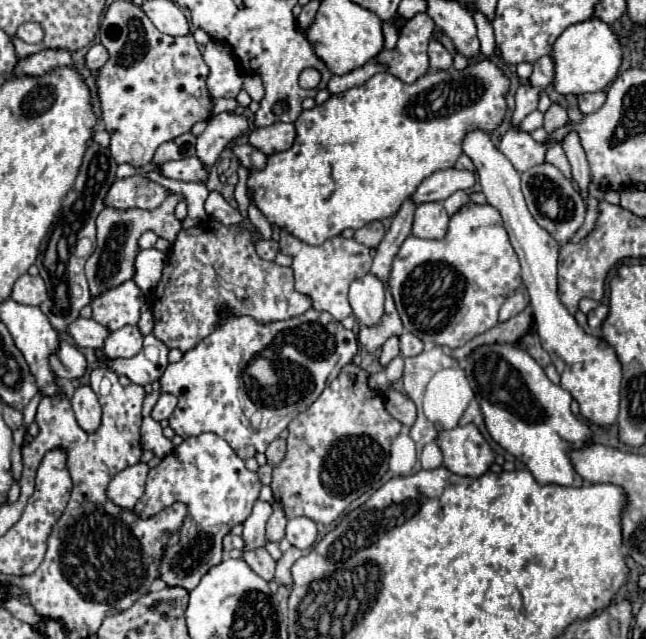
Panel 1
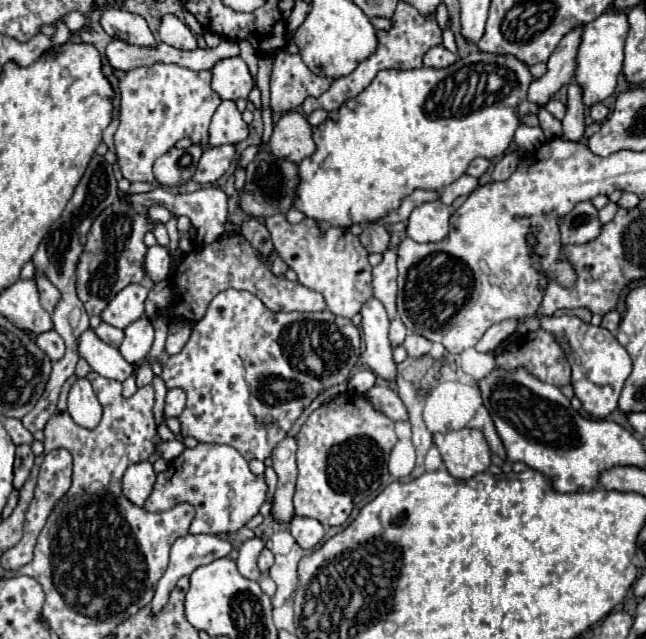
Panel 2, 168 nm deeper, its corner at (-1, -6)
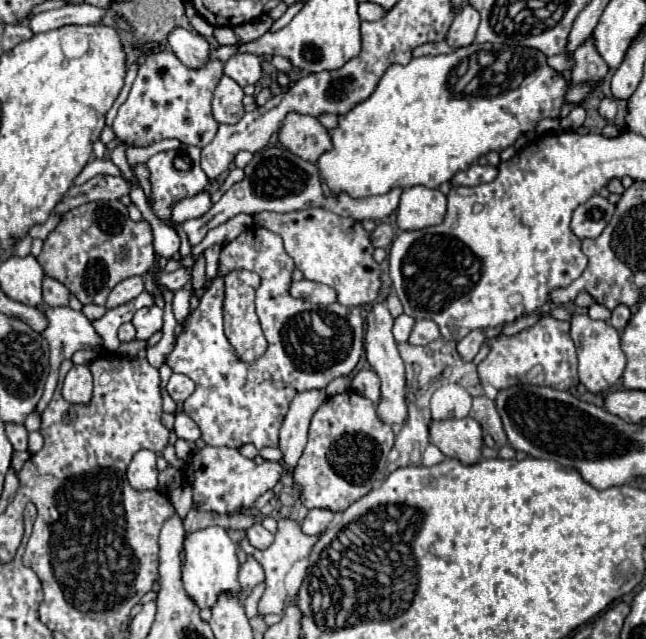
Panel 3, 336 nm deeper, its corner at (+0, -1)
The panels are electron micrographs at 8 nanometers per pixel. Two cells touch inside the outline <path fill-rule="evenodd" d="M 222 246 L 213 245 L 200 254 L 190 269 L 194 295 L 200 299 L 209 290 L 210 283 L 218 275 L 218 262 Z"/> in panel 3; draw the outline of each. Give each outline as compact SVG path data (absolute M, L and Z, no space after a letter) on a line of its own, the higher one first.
M213 245L204 250L204 258L206 258L206 279L201 289L194 291L194 295L197 299L200 299L205 292L209 290L210 283L218 275L218 262L220 257L222 246Z
M204 253L195 259L194 266L190 271L194 291L201 289L206 279L206 258L204 258Z

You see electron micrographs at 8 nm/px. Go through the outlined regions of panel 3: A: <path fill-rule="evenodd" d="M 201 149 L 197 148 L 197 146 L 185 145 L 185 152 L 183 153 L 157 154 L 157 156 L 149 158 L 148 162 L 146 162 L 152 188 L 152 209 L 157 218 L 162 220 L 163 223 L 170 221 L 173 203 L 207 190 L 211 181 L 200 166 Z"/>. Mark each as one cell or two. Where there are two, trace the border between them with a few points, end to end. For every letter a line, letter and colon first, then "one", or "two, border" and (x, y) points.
A: one

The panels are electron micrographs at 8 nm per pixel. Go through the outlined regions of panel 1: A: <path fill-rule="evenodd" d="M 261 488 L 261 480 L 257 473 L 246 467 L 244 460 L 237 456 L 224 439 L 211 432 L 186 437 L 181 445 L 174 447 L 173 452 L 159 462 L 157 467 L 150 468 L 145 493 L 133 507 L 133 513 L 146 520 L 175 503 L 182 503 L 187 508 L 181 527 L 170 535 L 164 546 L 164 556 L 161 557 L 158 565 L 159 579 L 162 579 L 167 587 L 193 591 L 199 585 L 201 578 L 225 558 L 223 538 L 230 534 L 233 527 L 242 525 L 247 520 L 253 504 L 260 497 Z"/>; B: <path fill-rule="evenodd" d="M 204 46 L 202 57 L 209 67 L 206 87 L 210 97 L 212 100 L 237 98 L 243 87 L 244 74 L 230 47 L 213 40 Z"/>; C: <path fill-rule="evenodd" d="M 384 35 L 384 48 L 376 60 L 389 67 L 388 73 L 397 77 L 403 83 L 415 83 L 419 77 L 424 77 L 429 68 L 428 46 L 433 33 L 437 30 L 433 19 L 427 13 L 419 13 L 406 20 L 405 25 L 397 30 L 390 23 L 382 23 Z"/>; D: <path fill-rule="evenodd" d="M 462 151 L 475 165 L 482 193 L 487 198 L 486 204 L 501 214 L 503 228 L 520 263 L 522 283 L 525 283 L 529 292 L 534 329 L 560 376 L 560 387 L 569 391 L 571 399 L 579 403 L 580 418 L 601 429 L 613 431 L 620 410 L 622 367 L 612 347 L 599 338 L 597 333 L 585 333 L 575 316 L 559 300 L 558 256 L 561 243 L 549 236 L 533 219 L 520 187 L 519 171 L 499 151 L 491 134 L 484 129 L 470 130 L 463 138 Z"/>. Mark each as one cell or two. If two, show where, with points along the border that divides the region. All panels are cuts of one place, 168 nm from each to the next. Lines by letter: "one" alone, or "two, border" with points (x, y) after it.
A: one
B: one
C: two, border (398, 30), (396, 45), (390, 50), (383, 48)
D: one

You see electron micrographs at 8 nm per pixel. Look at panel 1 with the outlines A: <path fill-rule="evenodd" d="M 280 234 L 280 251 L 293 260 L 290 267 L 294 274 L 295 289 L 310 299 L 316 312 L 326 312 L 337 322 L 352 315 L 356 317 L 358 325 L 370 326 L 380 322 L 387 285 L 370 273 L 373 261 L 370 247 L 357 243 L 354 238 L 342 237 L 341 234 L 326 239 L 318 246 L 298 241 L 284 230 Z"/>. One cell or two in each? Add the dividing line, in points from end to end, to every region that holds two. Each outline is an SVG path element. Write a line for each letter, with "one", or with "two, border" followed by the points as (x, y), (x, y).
A: two, border (369, 272), (357, 277), (347, 289), (347, 300), (353, 314)

